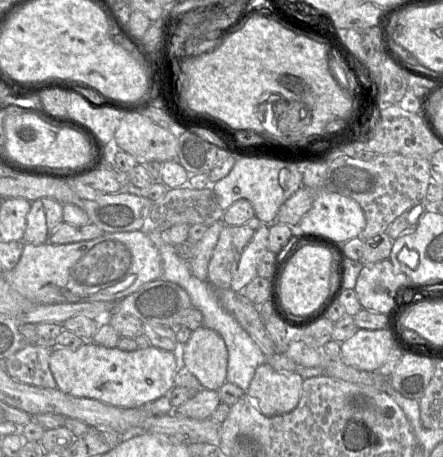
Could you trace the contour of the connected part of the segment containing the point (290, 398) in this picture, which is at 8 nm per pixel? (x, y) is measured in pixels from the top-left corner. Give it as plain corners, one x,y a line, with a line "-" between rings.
264,363
256,369
246,395
263,415
282,415
297,406
303,381
297,372
278,372

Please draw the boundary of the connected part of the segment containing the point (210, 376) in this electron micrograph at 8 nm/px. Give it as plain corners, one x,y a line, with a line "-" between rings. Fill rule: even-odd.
197,328
178,353
180,364
199,380
203,389
217,391
226,382
228,351
216,331

